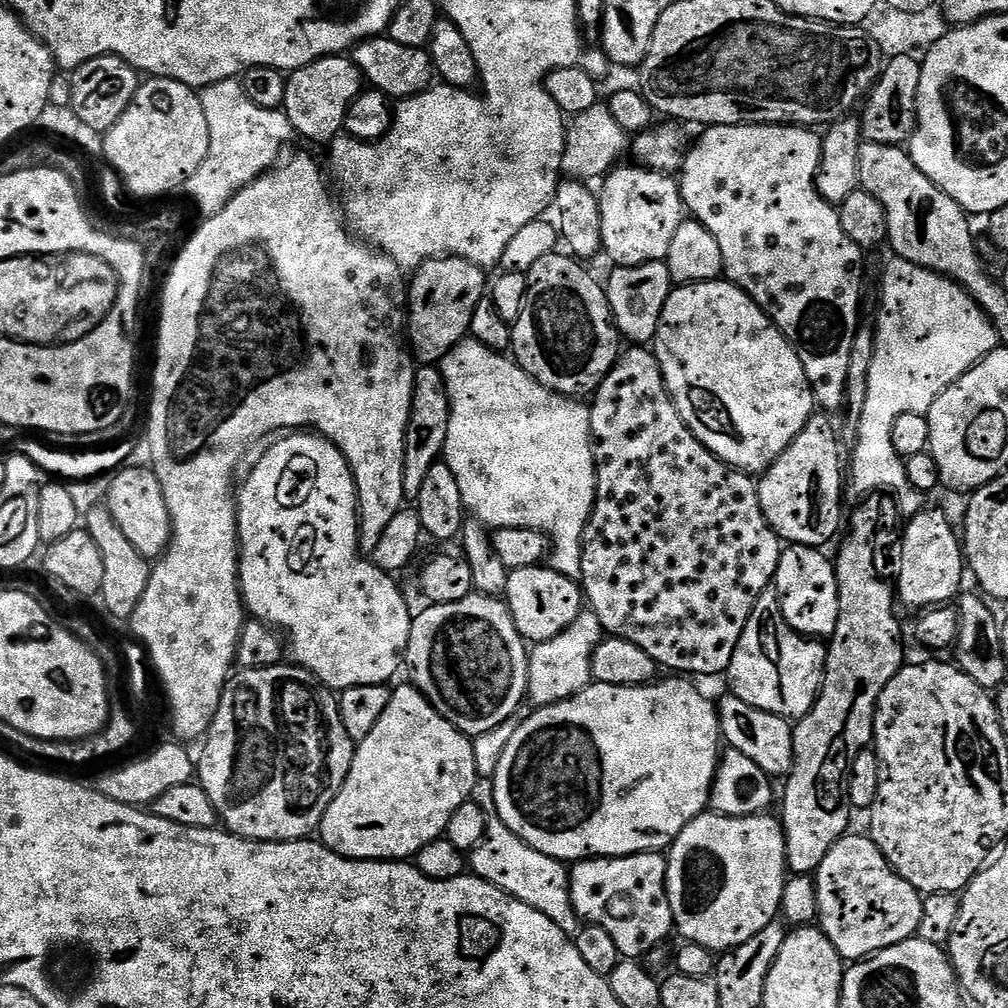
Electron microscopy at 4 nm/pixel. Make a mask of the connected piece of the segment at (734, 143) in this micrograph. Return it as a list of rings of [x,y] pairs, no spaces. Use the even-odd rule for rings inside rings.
[[[717,124],[703,129],[704,132],[696,140],[696,145],[687,149],[683,165],[678,173],[680,198],[684,201],[685,209],[695,219],[718,238],[718,246],[724,259],[724,276],[743,290],[759,308],[776,323],[776,329],[794,346],[798,358],[802,358],[802,366],[806,370],[806,378],[812,387],[812,393],[817,405],[825,413],[839,413],[844,406],[846,394],[847,370],[850,363],[850,350],[854,343],[856,328],[860,325],[862,309],[860,310],[860,283],[864,280],[865,249],[856,243],[842,230],[839,211],[826,202],[816,189],[816,171],[820,169],[821,137],[815,136],[813,129],[808,126],[789,126],[787,124]]]

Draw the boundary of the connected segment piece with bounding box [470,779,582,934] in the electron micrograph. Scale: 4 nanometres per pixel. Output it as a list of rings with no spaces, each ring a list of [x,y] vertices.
[[[477,779],[471,799],[478,806],[482,806],[488,816],[486,834],[470,853],[471,875],[498,886],[498,890],[526,902],[526,906],[534,906],[538,914],[546,914],[546,918],[550,918],[550,922],[554,922],[554,926],[558,926],[563,932],[579,932],[582,921],[574,910],[569,869],[561,861],[542,854],[542,850],[534,850],[534,846],[518,838],[518,834],[514,834],[514,830],[510,830],[510,826],[502,822],[502,818],[496,815],[491,779]]]

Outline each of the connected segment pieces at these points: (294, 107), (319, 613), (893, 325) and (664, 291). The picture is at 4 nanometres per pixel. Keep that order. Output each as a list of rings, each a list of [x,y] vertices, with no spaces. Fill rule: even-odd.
[[[344,54],[324,56],[288,76],[282,111],[292,123],[293,133],[297,137],[305,136],[316,144],[327,145],[344,132],[346,114],[361,91],[360,67],[355,62]]]
[[[308,430],[285,435],[272,443],[267,445],[268,453],[249,470],[244,485],[241,488],[239,485],[236,492],[236,529],[240,535],[240,594],[244,598],[247,615],[271,624],[273,628],[283,633],[286,637],[286,652],[291,663],[314,674],[328,688],[343,690],[354,686],[388,684],[391,676],[399,668],[401,671],[405,663],[413,613],[408,612],[408,604],[404,601],[399,586],[392,581],[395,579],[372,563],[367,555],[361,553],[360,514],[356,502],[356,483],[350,466],[344,455],[326,437],[315,435]]]
[[[899,258],[884,268],[884,281],[880,284],[880,312],[876,316],[876,345],[870,363],[871,388],[866,390],[865,409],[854,432],[856,449],[852,452],[852,484],[860,494],[887,494],[896,502],[897,509],[911,518],[925,507],[925,493],[910,486],[906,474],[905,457],[899,456],[892,445],[894,422],[902,414],[927,416],[930,406],[958,378],[962,378],[977,362],[986,358],[1000,344],[1000,336],[988,315],[976,305],[974,298],[955,280],[937,272],[914,266]]]
[[[663,260],[646,262],[638,266],[619,266],[611,269],[613,272],[606,279],[606,291],[612,319],[625,341],[636,346],[648,346],[655,341],[658,322],[662,318],[662,310],[666,306],[666,298],[674,287],[674,281],[667,263]]]

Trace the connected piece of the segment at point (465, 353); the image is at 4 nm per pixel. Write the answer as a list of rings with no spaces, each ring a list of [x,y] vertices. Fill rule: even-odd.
[[[471,338],[459,340],[448,355],[440,361],[438,367],[446,382],[446,390],[450,398],[450,430],[446,434],[446,446],[442,460],[450,466],[454,479],[458,481],[458,491],[462,493],[465,509],[492,530],[533,528],[543,532],[552,547],[550,567],[563,576],[579,577],[582,570],[584,531],[588,525],[588,519],[592,516],[592,508],[596,504],[596,463],[592,457],[592,413],[589,405],[571,396],[563,396],[560,392],[552,392],[546,386],[539,384],[533,376],[526,374],[526,370],[522,370],[515,359],[498,352],[491,352],[486,346],[482,346],[482,342]]]

